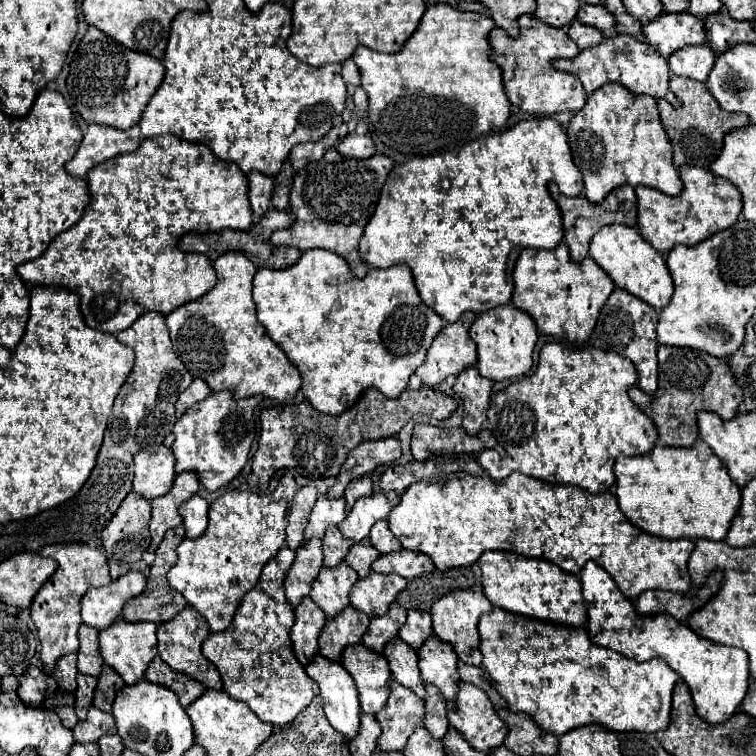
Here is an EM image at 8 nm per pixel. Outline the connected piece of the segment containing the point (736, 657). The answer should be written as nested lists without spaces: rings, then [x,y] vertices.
[[[587,561],[587,565],[581,569],[579,579],[583,589],[583,599],[589,605],[587,631],[595,645],[613,649],[635,661],[649,661],[653,657],[661,657],[663,661],[667,661],[671,669],[675,669],[681,675],[681,679],[689,685],[695,711],[707,723],[723,723],[735,713],[749,687],[749,665],[747,665],[749,661],[743,649],[735,649],[729,645],[715,645],[713,641],[695,635],[687,625],[677,623],[669,615],[639,617],[635,611],[623,613],[627,607],[621,605],[619,609],[611,607],[605,611],[603,609],[605,601],[623,597],[623,593],[617,589],[609,573],[595,561]]]

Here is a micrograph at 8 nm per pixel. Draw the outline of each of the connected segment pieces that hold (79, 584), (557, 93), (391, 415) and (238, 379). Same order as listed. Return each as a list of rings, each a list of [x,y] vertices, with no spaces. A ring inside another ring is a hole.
[[[67,543],[67,545],[47,545],[39,551],[43,557],[51,557],[59,563],[57,571],[51,575],[51,579],[39,589],[31,603],[31,619],[37,627],[39,641],[41,641],[41,661],[43,661],[43,671],[51,673],[55,669],[55,661],[67,653],[77,653],[79,651],[79,639],[77,631],[81,625],[81,615],[79,615],[79,601],[83,593],[89,587],[101,587],[111,581],[109,577],[109,565],[107,557],[97,549],[89,545],[77,545],[77,543]]]
[[[533,15],[519,17],[521,35],[517,39],[503,33],[503,29],[495,27],[489,33],[491,57],[503,69],[505,93],[513,105],[531,115],[555,115],[559,111],[579,111],[585,105],[585,89],[581,81],[571,75],[553,69],[551,59],[557,57],[575,57],[579,53],[575,41],[565,33],[565,29],[557,29],[541,23]]]
[[[421,387],[417,391],[405,389],[397,399],[387,399],[381,391],[367,389],[361,399],[341,415],[323,415],[315,411],[309,401],[263,409],[259,449],[253,457],[253,473],[259,477],[261,491],[267,489],[269,479],[277,469],[299,469],[299,475],[313,481],[335,477],[347,453],[361,441],[393,437],[417,413],[447,419],[455,409],[457,401],[453,397],[431,387]]]
[[[225,253],[223,257],[213,261],[213,269],[217,275],[215,287],[203,297],[181,305],[167,315],[167,327],[171,331],[171,341],[177,357],[183,361],[187,371],[193,377],[203,379],[211,391],[231,391],[235,399],[245,399],[253,395],[265,395],[275,401],[293,399],[301,387],[299,371],[285,357],[283,349],[267,337],[265,329],[259,325],[255,317],[255,305],[251,299],[251,281],[257,267],[243,253]]]

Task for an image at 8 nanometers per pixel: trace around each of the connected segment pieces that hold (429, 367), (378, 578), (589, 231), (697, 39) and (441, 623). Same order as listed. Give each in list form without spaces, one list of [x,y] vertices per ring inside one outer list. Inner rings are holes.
[[[467,311],[459,321],[445,325],[433,339],[425,363],[415,371],[425,385],[443,383],[449,375],[457,375],[459,371],[477,365],[475,341],[469,337],[473,319],[475,313]]]
[[[369,573],[365,579],[359,579],[351,591],[351,605],[363,611],[369,617],[387,613],[395,597],[407,587],[407,579],[399,575],[381,575]]]
[[[623,185],[613,189],[601,203],[591,203],[587,201],[587,197],[577,195],[577,197],[565,197],[559,195],[559,209],[563,215],[563,241],[569,247],[571,259],[573,261],[583,261],[587,257],[589,251],[589,241],[595,235],[595,231],[599,231],[605,225],[613,225],[613,223],[621,223],[621,225],[635,225],[637,223],[637,197],[635,197],[635,189],[631,185]]]
[[[661,13],[657,19],[643,25],[647,43],[663,57],[669,57],[683,45],[705,43],[703,21],[691,17],[691,13]]]
[[[453,591],[447,593],[445,597],[441,597],[439,601],[435,601],[435,605],[431,607],[431,617],[433,617],[433,633],[451,643],[457,657],[463,663],[469,665],[481,665],[481,651],[479,651],[479,633],[477,633],[477,621],[483,613],[489,613],[493,609],[493,605],[487,601],[487,597],[483,593],[475,593],[475,591]]]

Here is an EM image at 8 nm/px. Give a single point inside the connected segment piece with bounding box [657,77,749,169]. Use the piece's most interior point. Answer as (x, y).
(696, 129)

